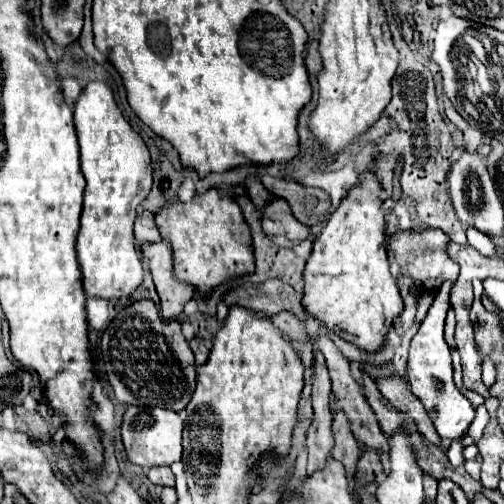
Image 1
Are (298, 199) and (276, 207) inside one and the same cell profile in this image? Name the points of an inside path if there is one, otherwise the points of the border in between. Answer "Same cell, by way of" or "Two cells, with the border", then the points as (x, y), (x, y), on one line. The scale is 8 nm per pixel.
Two cells, with the border (272, 197), (284, 198), (292, 208), (292, 213), (296, 215), (296, 219), (305, 224), (305, 226), (313, 228)

